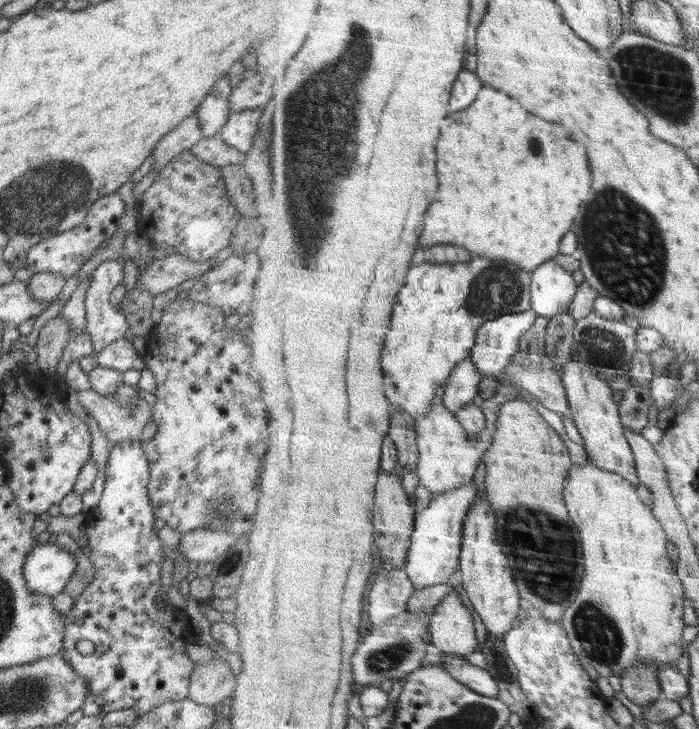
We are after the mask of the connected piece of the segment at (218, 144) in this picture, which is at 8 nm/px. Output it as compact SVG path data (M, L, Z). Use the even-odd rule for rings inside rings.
M220 135L212 138L203 137L189 150L192 150L192 154L198 160L219 168L234 163L242 164L245 159L245 153L226 145L226 142L223 142Z

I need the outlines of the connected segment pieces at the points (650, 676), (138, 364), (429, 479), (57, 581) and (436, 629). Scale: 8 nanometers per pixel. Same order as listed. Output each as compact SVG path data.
M650 664L634 666L622 675L622 690L636 704L650 706L662 698L663 688L659 673Z
M122 337L100 349L94 360L97 365L113 368L121 373L126 370L142 371L145 368L142 354L134 349L132 340Z
M500 384L498 386L498 394L494 398L484 400L481 405L484 414L486 414L488 424L477 435L476 439L468 434L468 430L458 420L458 416L444 406L443 399L437 397L434 400L432 412L426 414L424 418L420 418L417 423L420 449L418 475L421 484L427 487L432 493L447 494L458 491L460 488L474 482L474 476L478 474L478 466L480 466L480 462L483 462L488 449L493 444L499 409L504 403L519 397L519 393L515 387Z
M38 543L33 551L26 556L24 580L26 580L26 586L32 594L53 598L53 596L63 592L64 586L74 574L76 566L76 557L71 552L62 550L57 543L54 545Z
M456 590L440 603L431 620L433 644L441 651L468 656L480 650L474 618Z

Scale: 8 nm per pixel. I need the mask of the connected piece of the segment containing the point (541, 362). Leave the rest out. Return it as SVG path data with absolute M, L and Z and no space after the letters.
M539 316L536 325L530 331L524 333L522 343L520 343L520 351L512 357L512 363L506 367L503 374L514 385L533 394L543 406L566 418L566 415L572 415L572 410L569 410L569 407L572 406L569 406L570 400L564 384L563 374L559 372L556 362L546 354L546 344L548 344L546 328L550 324L550 319L550 317Z

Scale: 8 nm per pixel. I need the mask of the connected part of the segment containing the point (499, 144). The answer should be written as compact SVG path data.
M484 88L484 92L480 92L480 100L472 106L460 112L460 114L451 113L448 118L444 119L444 132L442 132L442 140L440 140L440 148L438 148L438 172L440 172L440 190L438 190L438 198L434 200L434 206L428 210L428 224L426 224L426 234L420 238L420 248L434 248L436 244L456 244L462 246L474 254L486 256L499 262L503 261L504 265L511 266L516 264L526 272L534 272L542 264L552 259L556 259L561 253L563 238L576 226L576 217L580 215L580 208L586 200L590 198L592 192L592 172L590 172L590 162L588 162L588 152L582 144L574 142L568 138L568 132L564 132L564 128L542 120L536 114L530 114L518 100L514 100L512 96L508 96L506 92L500 92L496 88Z

